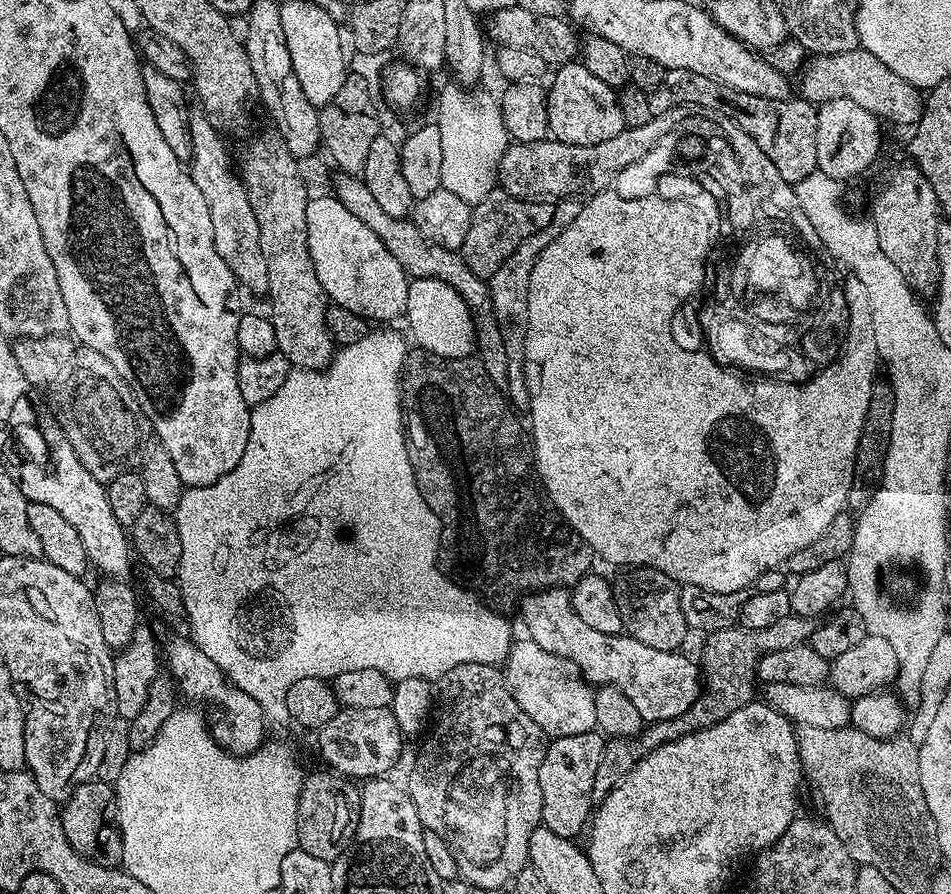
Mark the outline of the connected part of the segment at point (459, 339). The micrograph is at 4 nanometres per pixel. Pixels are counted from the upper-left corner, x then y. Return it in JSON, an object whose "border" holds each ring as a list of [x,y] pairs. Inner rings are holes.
{"border":[[[434,278],[413,279],[404,312],[408,328],[412,331],[415,347],[430,350],[442,358],[466,358],[476,350],[476,331],[472,312],[458,298],[458,292],[446,286],[446,282]]]}

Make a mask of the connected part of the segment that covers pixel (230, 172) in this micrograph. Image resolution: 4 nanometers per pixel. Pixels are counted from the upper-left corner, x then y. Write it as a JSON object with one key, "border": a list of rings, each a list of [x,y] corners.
{"border":[[[200,110],[189,115],[188,133],[192,147],[190,171],[194,186],[202,190],[202,198],[206,198],[206,207],[210,209],[210,226],[214,226],[214,246],[218,254],[222,254],[222,262],[226,262],[237,285],[243,291],[245,288],[260,298],[267,297],[270,274],[266,270],[266,258],[260,245],[258,218],[254,218],[254,206],[250,206],[250,198],[234,167],[233,157],[232,160],[228,157],[228,148],[224,145],[225,137]]]}

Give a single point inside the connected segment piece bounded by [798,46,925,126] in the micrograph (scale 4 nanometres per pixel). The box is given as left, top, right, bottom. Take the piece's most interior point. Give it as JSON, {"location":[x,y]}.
{"location":[856,74]}

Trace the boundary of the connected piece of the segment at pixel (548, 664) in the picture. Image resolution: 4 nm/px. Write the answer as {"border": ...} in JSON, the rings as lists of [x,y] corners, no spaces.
{"border":[[[521,638],[513,643],[502,671],[514,702],[518,702],[518,706],[522,706],[522,710],[526,710],[526,714],[530,714],[530,718],[534,718],[549,737],[586,734],[596,728],[596,694],[593,685],[584,679],[574,662],[558,654],[550,654],[550,650],[542,650],[538,642]]]}

